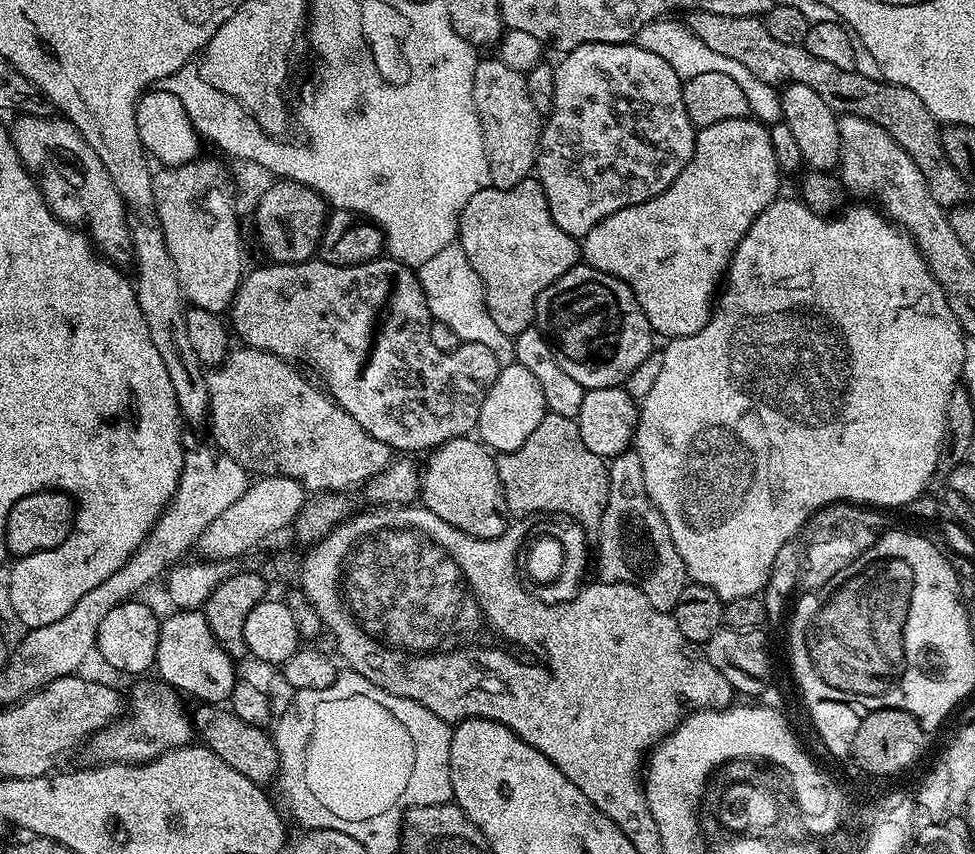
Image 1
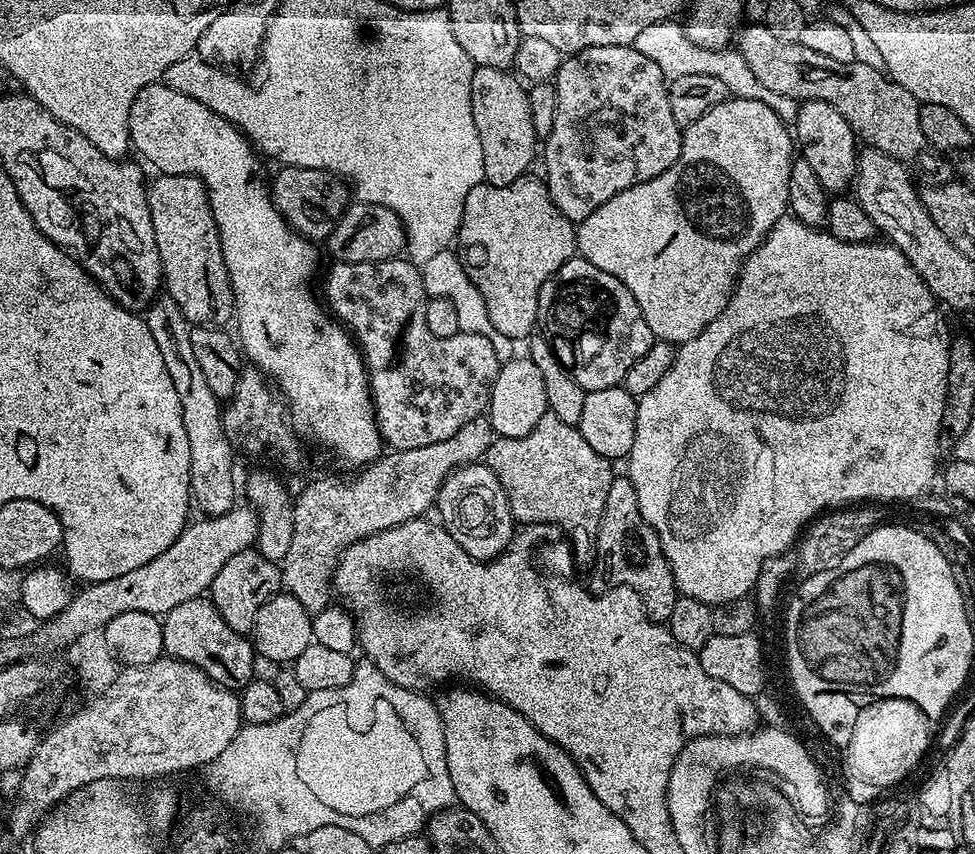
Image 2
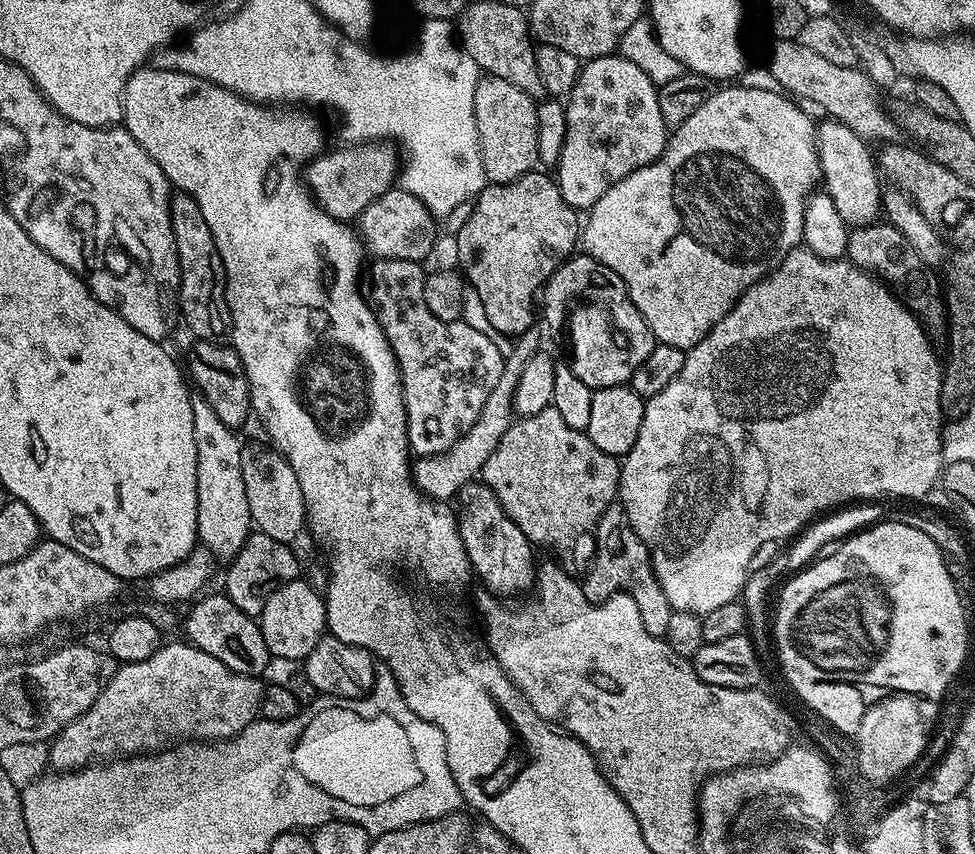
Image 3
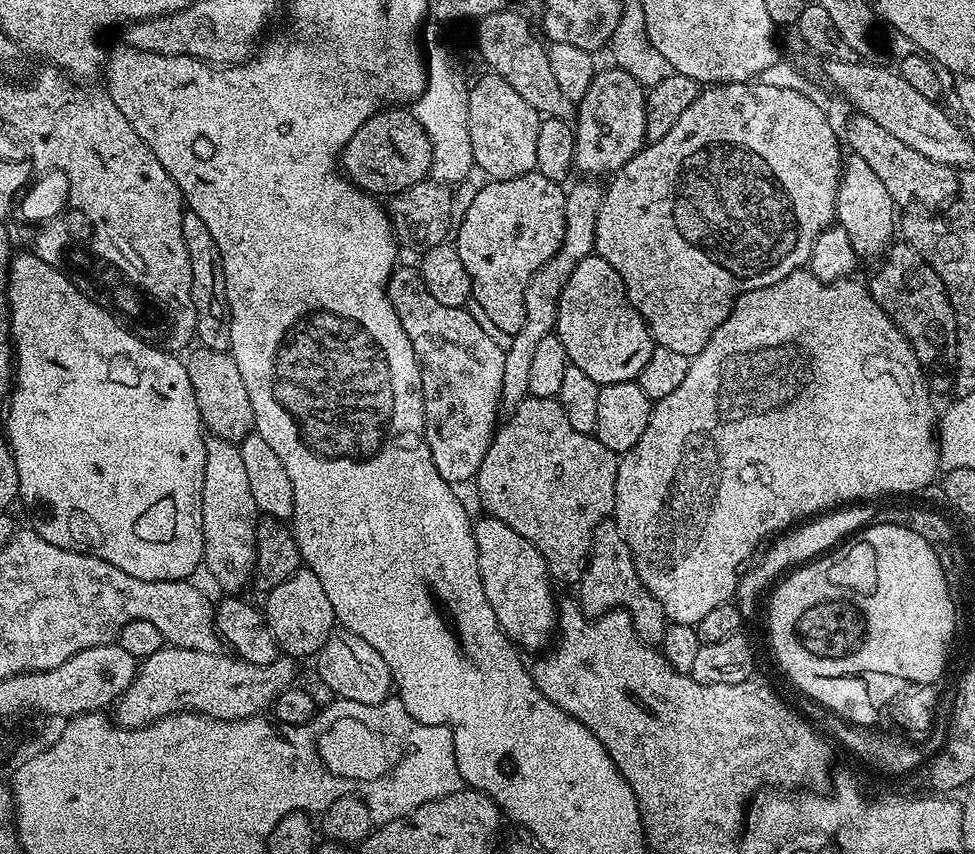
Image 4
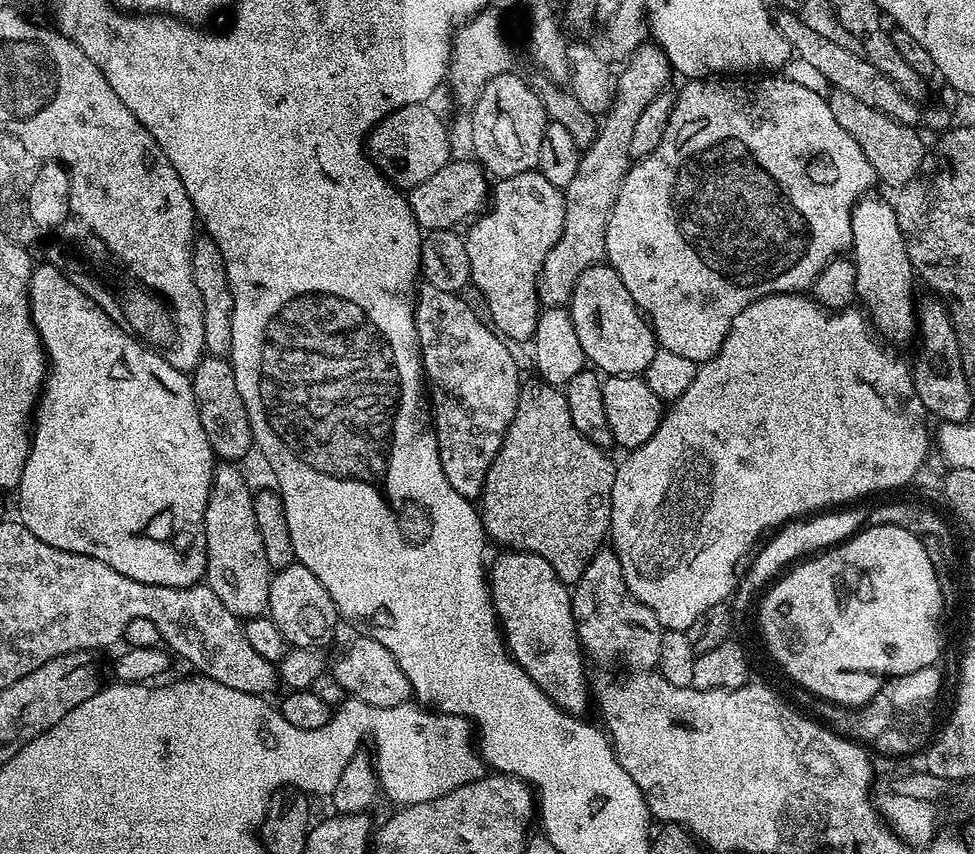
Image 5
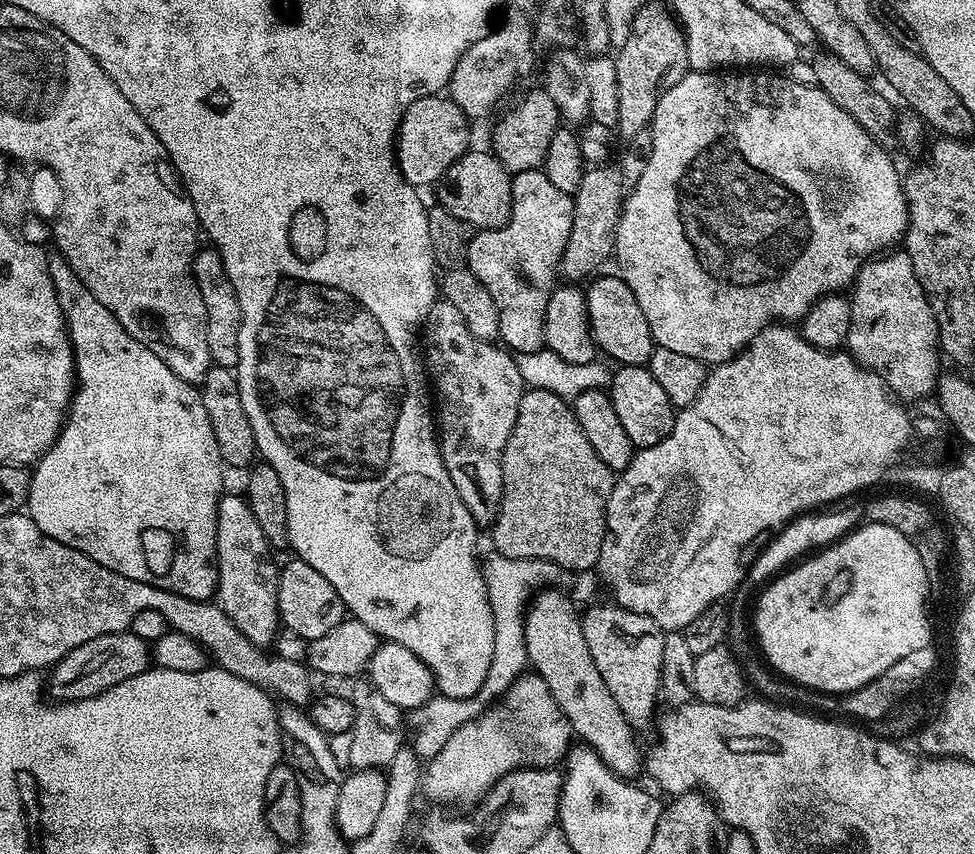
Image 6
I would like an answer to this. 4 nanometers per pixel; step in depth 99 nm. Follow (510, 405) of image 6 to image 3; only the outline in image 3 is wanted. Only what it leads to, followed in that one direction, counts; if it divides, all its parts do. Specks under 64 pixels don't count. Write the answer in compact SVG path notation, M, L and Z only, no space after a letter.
M376 260L373 265L373 268L369 267L366 272L366 296L372 305L372 311L376 314L380 329L384 331L384 337L387 338L388 345L392 348L392 353L396 355L396 367L400 370L400 387L404 389L404 409L408 419L408 447L417 457L437 456L450 450L450 446L454 446L454 442L458 442L458 438L462 438L466 434L466 430L470 430L470 426L474 426L478 414L482 414L482 406L486 406L486 398L490 398L490 390L494 390L494 386L498 386L498 378L502 378L504 373L505 353L500 352L498 346L494 346L494 342L490 342L490 338L486 338L486 334L474 330L474 326L464 323L463 319L450 322L439 321L427 309L427 304L423 298L426 272L420 269L423 267L417 261Z

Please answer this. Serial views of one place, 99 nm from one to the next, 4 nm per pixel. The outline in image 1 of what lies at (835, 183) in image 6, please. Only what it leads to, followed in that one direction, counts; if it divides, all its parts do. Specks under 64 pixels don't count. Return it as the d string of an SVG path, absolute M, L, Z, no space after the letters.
M748 116L730 118L726 122L714 122L714 126L706 126L697 131L694 154L690 158L690 162L682 170L682 174L678 174L678 178L674 178L674 182L669 188L662 190L662 194L658 194L646 202L626 206L622 210L618 210L618 214L610 214L610 218L598 222L598 226L594 226L584 235L582 238L583 263L589 264L591 268L602 270L611 276L617 276L619 280L624 280L626 286L630 286L634 298L638 298L638 306L646 314L653 333L657 337L675 338L677 336L698 334L698 330L702 330L702 326L706 326L706 322L712 317L718 289L721 287L727 273L728 264L732 260L732 255L738 246L738 242L742 242L746 230L750 230L750 226L756 221L758 214L762 214L762 210L766 210L772 205L773 200L781 195L780 179L782 179L782 173L778 162L774 158L774 146L770 146L770 136L765 125L761 124L759 120Z

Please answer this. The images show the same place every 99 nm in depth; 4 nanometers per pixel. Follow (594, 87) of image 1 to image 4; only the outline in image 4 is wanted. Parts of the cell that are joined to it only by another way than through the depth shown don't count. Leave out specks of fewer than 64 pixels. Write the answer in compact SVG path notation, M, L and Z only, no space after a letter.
M609 66L608 69L597 71L596 77L590 82L590 90L578 102L574 117L574 131L576 133L576 145L574 146L574 168L577 173L588 178L611 177L630 158L634 158L646 144L646 89L639 84L626 70Z

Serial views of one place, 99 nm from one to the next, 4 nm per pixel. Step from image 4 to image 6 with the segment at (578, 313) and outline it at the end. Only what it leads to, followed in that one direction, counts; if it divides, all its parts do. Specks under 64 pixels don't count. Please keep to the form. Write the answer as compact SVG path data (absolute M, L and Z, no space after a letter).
M618 274L604 275L597 275L587 285L584 293L592 341L603 355L605 352L610 359L617 360L615 362L617 365L647 365L654 347L654 341L646 317L638 306L638 298L634 298L634 290L630 290L630 286L626 286L626 282L621 276Z

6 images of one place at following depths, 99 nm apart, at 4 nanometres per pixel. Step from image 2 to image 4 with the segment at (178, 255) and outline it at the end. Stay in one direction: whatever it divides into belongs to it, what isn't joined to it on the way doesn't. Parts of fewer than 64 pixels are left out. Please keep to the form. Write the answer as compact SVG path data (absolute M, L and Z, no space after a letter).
M185 211L182 218L182 238L186 238L186 254L190 258L192 301L196 311L195 339L210 350L227 352L232 347L230 342L232 319L228 316L224 267L222 266L222 254L218 254L218 242L214 242L210 230L206 230L206 222L202 222L198 214L189 211Z

